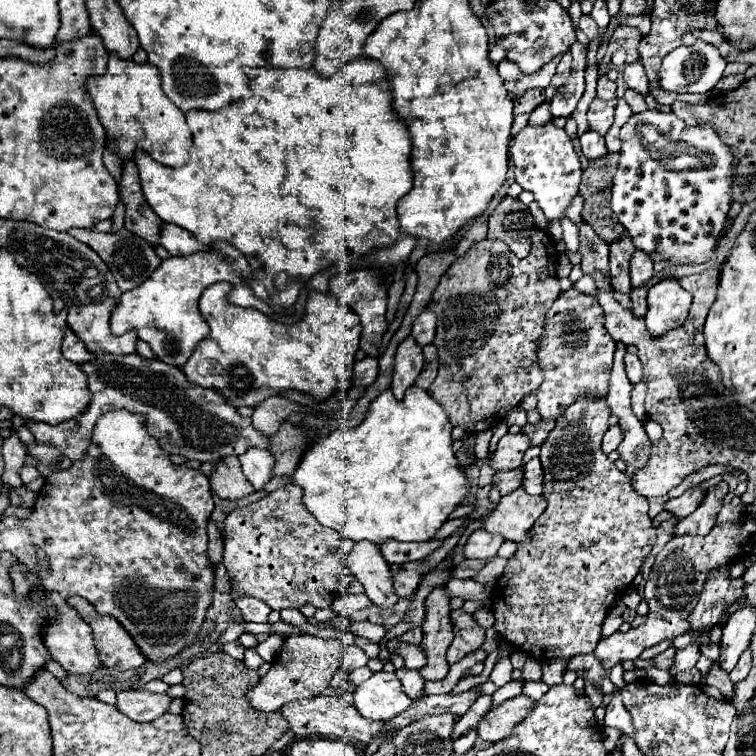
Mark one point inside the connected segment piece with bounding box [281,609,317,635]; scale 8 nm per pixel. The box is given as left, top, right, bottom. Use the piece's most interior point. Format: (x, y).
(292, 616)

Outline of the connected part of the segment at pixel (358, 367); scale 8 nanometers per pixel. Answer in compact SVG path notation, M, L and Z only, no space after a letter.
M365 357L363 361L357 361L355 363L355 375L353 375L353 385L363 385L363 387L369 387L375 383L377 379L377 359L371 359L371 357Z

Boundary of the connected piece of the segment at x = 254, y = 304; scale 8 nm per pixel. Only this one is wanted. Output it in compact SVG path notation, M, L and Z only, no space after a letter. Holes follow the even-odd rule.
M215 243L211 251L195 253L189 257L169 257L159 265L151 279L121 295L119 307L115 307L111 313L111 333L123 335L127 331L137 331L137 337L149 343L157 359L175 367L183 367L197 345L209 335L209 325L197 309L197 301L209 285L225 281L233 287L229 291L231 305L251 307L265 315L273 313L265 301L253 295L249 283L245 281L247 273L251 273L247 259L243 253L235 251L235 247L229 247L229 243ZM239 287L245 287L245 293L239 293Z

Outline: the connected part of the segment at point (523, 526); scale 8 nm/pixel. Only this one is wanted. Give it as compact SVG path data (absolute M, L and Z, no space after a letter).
M523 487L501 497L497 509L485 517L483 527L491 533L499 533L515 543L531 541L531 527L545 511L547 501L543 497L527 495Z

